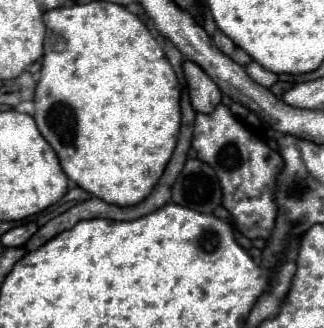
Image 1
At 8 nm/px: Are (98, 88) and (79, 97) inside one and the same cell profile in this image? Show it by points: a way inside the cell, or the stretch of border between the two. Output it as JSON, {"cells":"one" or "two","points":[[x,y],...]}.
{"cells":"one","points":[[92,94]]}

